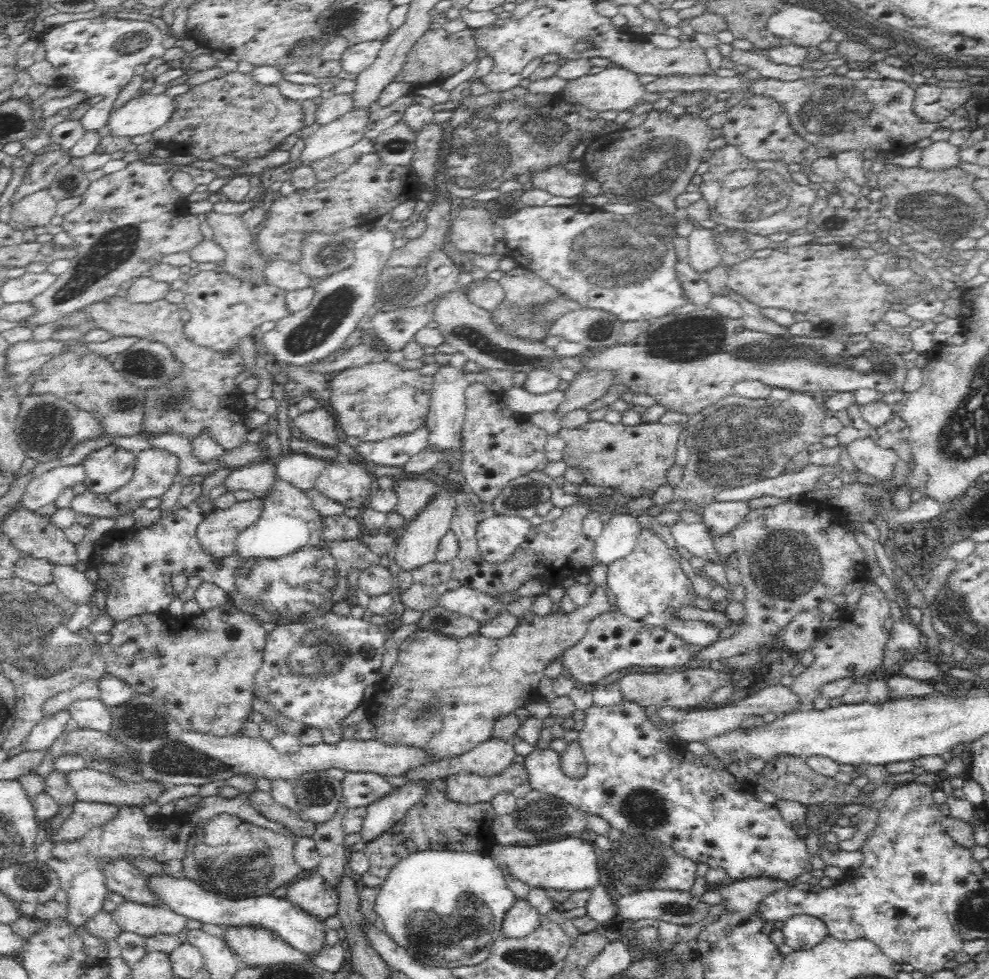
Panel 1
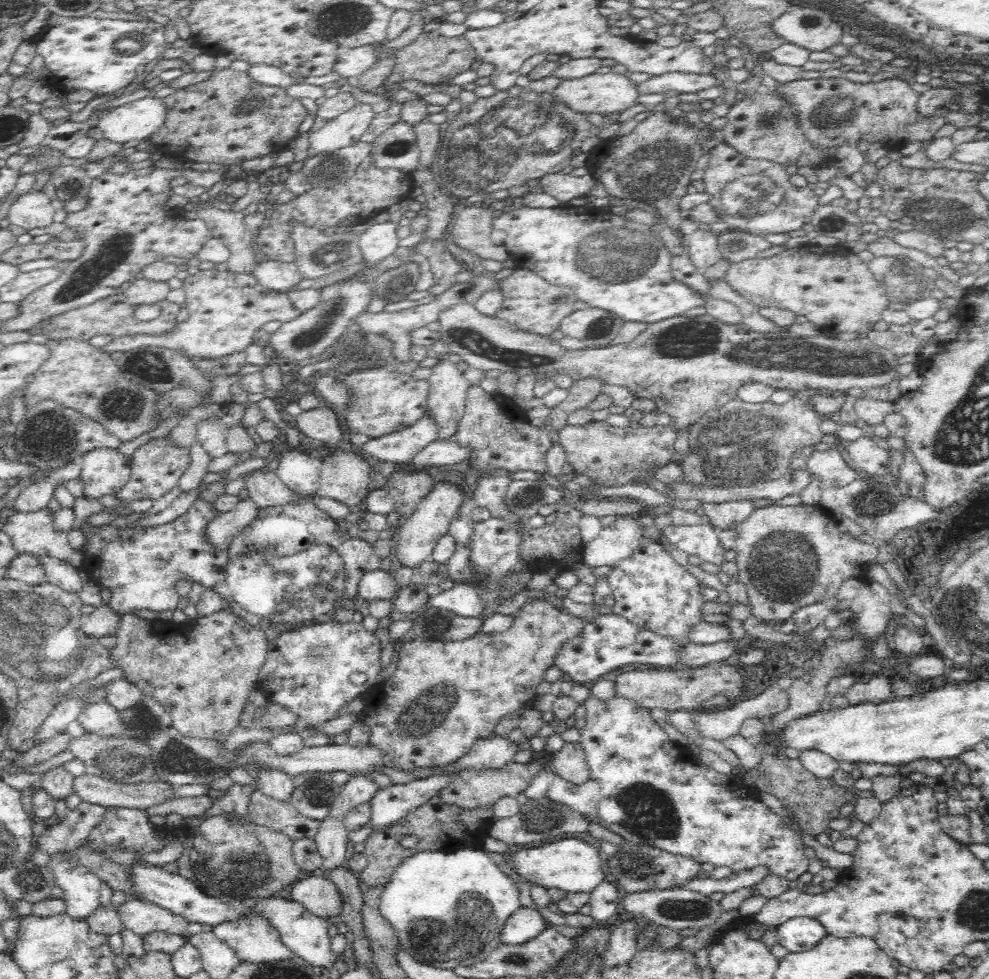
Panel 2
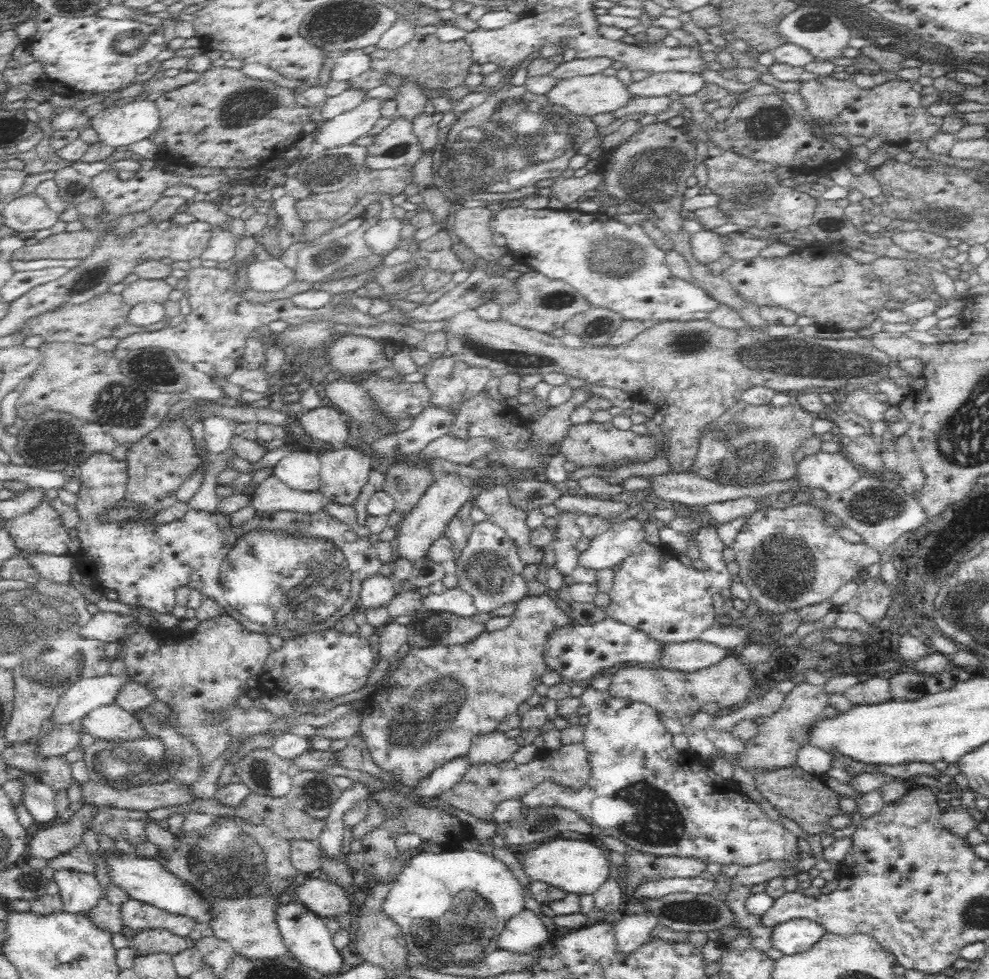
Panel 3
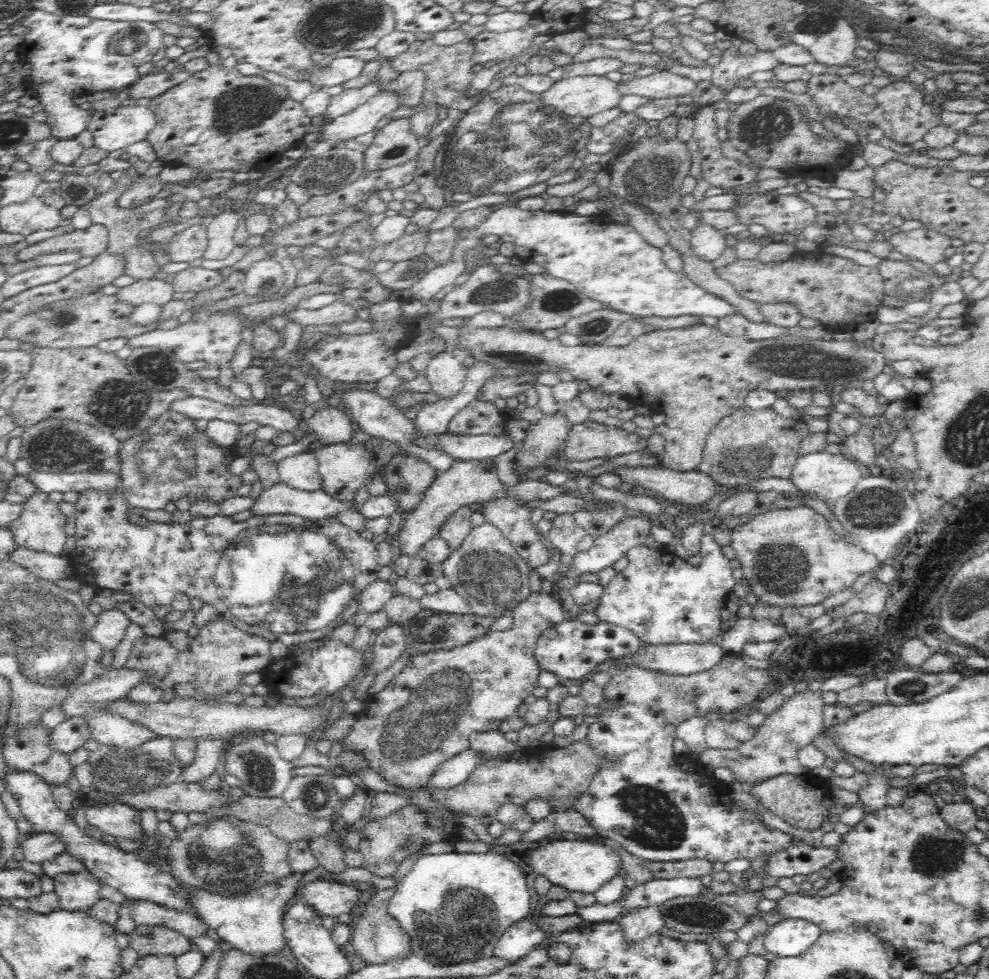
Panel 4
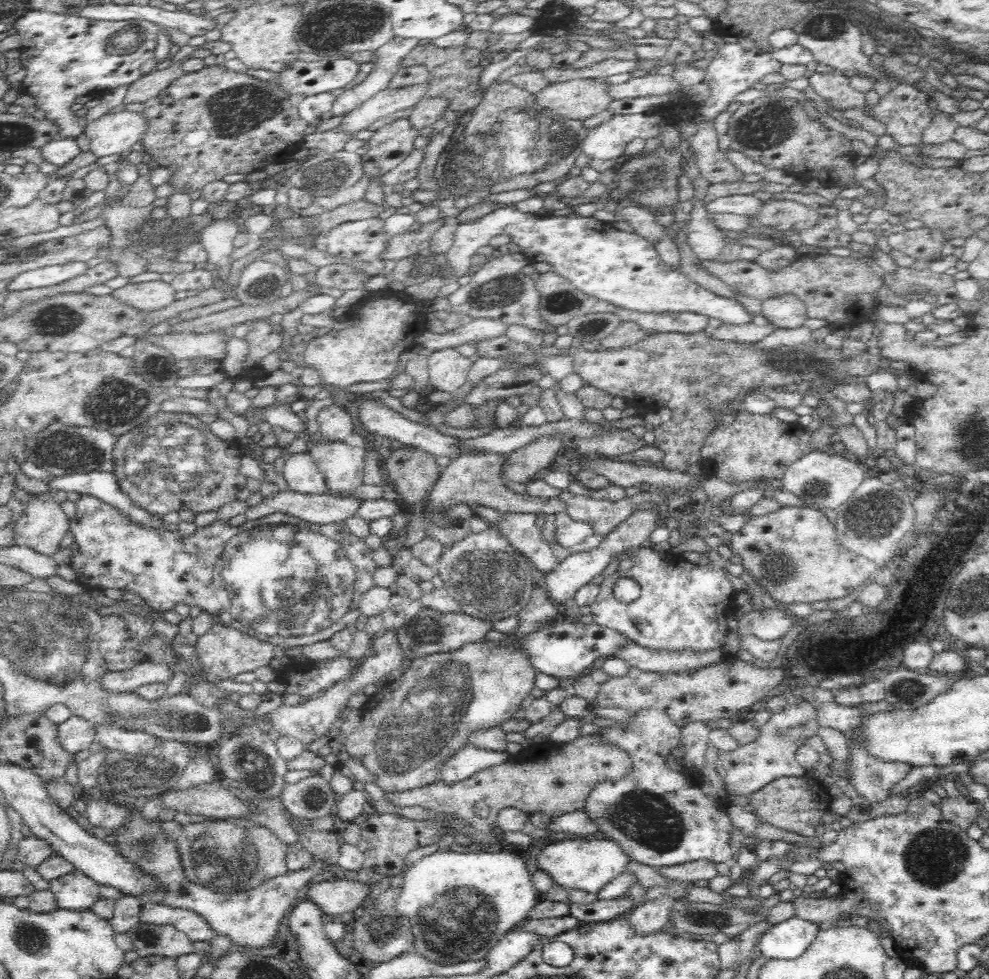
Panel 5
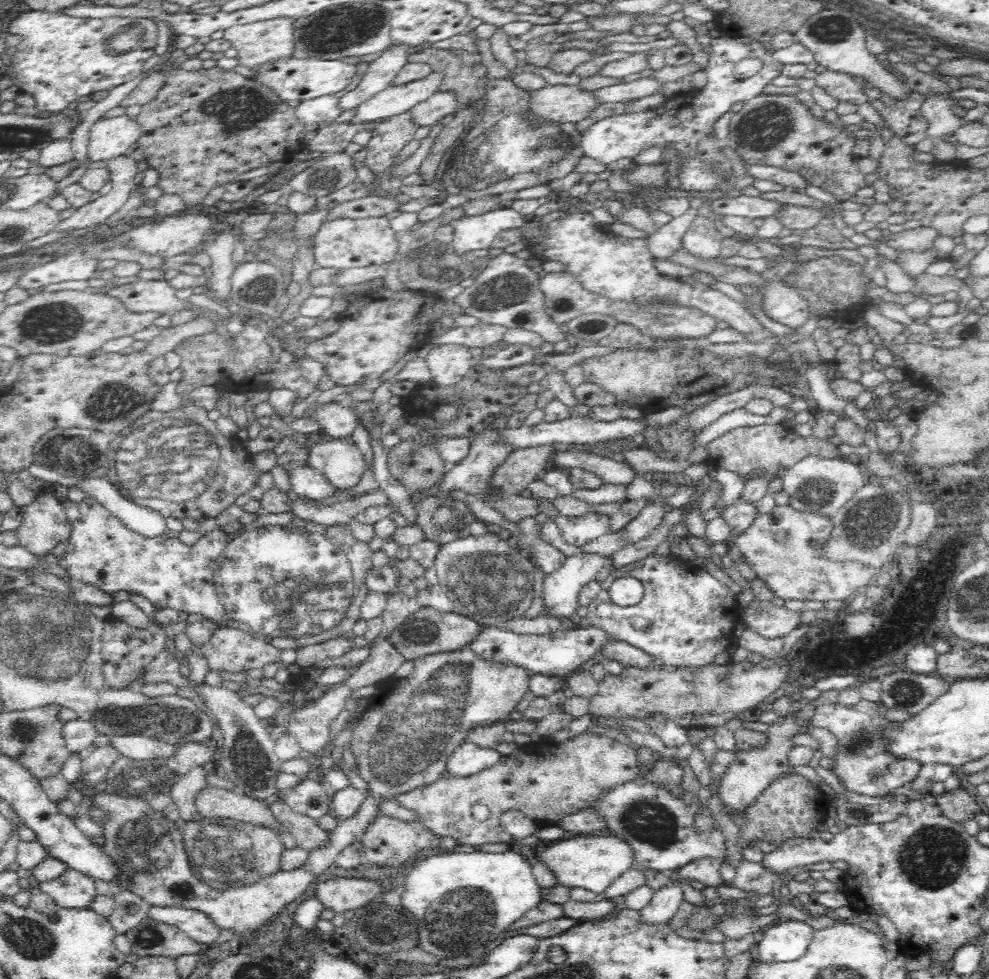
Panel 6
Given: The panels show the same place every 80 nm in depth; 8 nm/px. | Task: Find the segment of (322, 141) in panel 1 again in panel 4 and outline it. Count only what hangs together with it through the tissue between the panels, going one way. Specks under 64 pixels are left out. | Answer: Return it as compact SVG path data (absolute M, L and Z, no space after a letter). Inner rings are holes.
M381 90L358 108L332 119L322 129L322 140L328 144L342 144L345 140L353 139L372 130L387 114L400 106L396 93Z

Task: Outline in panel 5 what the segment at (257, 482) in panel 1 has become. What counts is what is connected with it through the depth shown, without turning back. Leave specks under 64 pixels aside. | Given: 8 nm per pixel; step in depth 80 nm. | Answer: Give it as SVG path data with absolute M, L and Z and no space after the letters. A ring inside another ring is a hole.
M289 488L276 492L272 496L245 510L247 520L256 520L263 516L283 512L312 524L328 524L345 521L357 514L362 500L356 497L336 497L332 494L300 494Z

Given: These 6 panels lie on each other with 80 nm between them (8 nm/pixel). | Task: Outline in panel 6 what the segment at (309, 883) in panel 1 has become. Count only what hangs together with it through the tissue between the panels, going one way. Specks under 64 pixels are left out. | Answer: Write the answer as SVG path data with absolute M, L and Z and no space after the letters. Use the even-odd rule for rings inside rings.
M336 877L320 880L314 896L320 900L324 908L330 908L338 914L364 907L374 896L379 896L382 892L380 882L373 878Z

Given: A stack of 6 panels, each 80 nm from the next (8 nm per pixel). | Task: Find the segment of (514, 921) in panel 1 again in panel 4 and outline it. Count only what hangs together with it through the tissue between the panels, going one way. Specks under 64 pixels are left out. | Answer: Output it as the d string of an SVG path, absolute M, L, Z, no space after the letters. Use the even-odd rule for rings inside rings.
M530 916L518 919L505 930L504 935L498 940L492 955L498 955L506 959L514 959L514 962L531 952L535 946L540 945L547 938L547 932L530 919Z

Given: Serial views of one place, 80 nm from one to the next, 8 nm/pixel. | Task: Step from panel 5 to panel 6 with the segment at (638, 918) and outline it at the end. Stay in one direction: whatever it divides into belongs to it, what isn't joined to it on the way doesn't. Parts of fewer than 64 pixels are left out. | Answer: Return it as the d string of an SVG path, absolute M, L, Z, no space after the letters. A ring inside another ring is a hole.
M670 883L655 891L651 901L640 910L640 919L650 924L664 924L676 914L684 902L682 887Z

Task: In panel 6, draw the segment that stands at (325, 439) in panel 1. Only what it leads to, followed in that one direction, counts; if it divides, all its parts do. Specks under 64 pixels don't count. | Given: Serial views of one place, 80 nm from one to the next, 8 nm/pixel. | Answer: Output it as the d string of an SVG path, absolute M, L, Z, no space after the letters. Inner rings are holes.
M337 401L315 406L312 410L312 419L318 421L321 430L336 439L350 438L358 421L351 407Z

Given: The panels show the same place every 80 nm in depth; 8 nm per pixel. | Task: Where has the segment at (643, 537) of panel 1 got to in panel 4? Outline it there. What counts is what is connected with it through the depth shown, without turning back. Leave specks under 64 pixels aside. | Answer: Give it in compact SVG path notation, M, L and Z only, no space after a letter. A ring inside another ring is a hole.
M703 534L701 540L704 546L700 552L702 561L698 566L690 565L675 555L669 557L661 554L658 549L646 545L634 545L627 552L629 562L627 567L616 572L599 596L598 606L595 609L599 622L627 627L642 639L644 646L714 643L714 636L720 632L722 622L719 608L724 606L727 595L733 592L732 588L736 581L732 577L729 560L720 551L722 546L713 541L713 535Z

